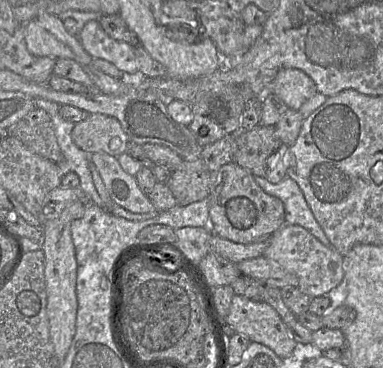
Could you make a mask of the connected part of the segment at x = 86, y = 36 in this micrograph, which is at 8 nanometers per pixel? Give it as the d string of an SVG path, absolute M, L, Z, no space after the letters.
M88 21L80 31L78 39L91 57L112 63L124 75L139 75L135 47L111 38L98 21Z

